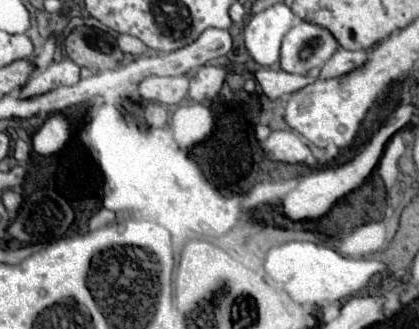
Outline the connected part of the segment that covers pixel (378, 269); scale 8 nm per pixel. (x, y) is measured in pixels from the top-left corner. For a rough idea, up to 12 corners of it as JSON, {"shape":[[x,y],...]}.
{"shape":[[286,242],[266,272],[298,304],[356,296],[380,260],[324,244]]}

